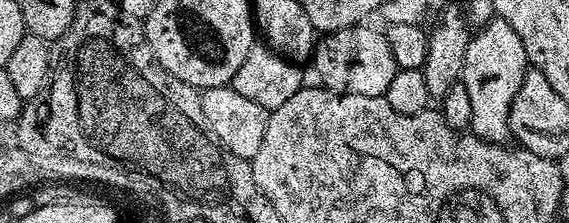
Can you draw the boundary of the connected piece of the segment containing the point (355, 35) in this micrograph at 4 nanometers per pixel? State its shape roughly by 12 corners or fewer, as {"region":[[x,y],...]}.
{"region":[[371,25],[324,34],[318,82],[339,95],[386,96],[397,70]]}

